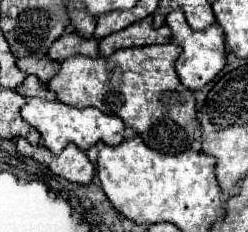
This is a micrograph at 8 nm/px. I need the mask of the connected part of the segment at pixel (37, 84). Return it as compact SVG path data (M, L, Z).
M26 76L26 80L16 88L16 92L22 94L24 98L34 98L34 96L38 96L38 98L48 98L48 100L52 100L52 96L56 96L56 94L52 94L52 92L48 90L48 86L46 86L44 82L40 82L36 76Z

